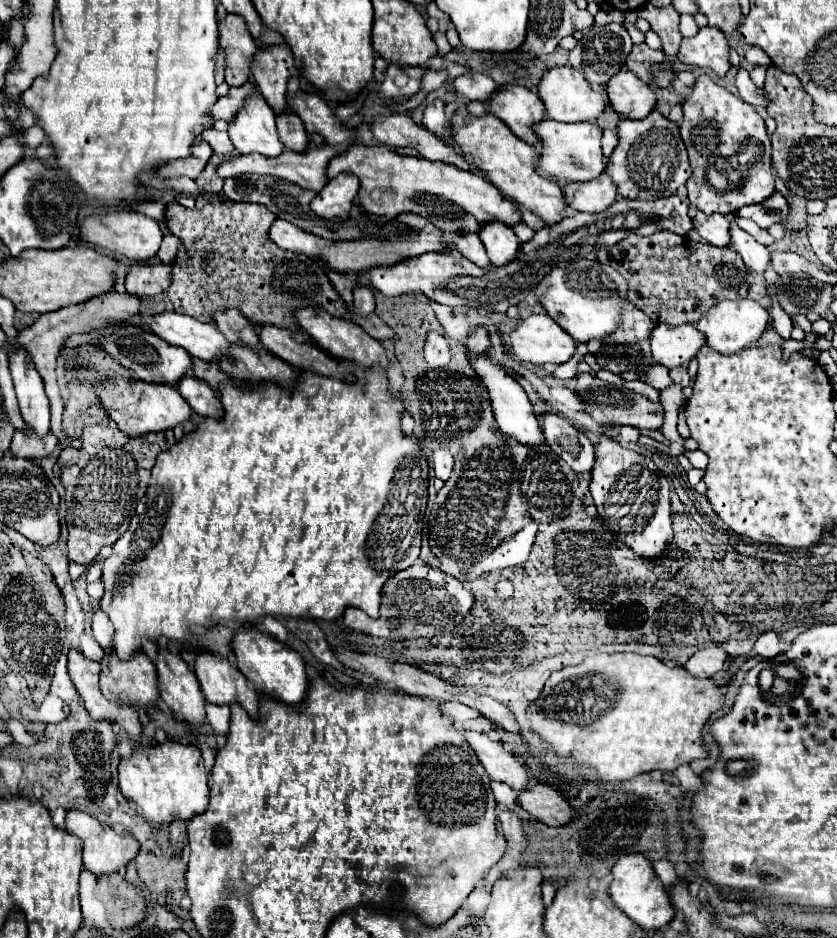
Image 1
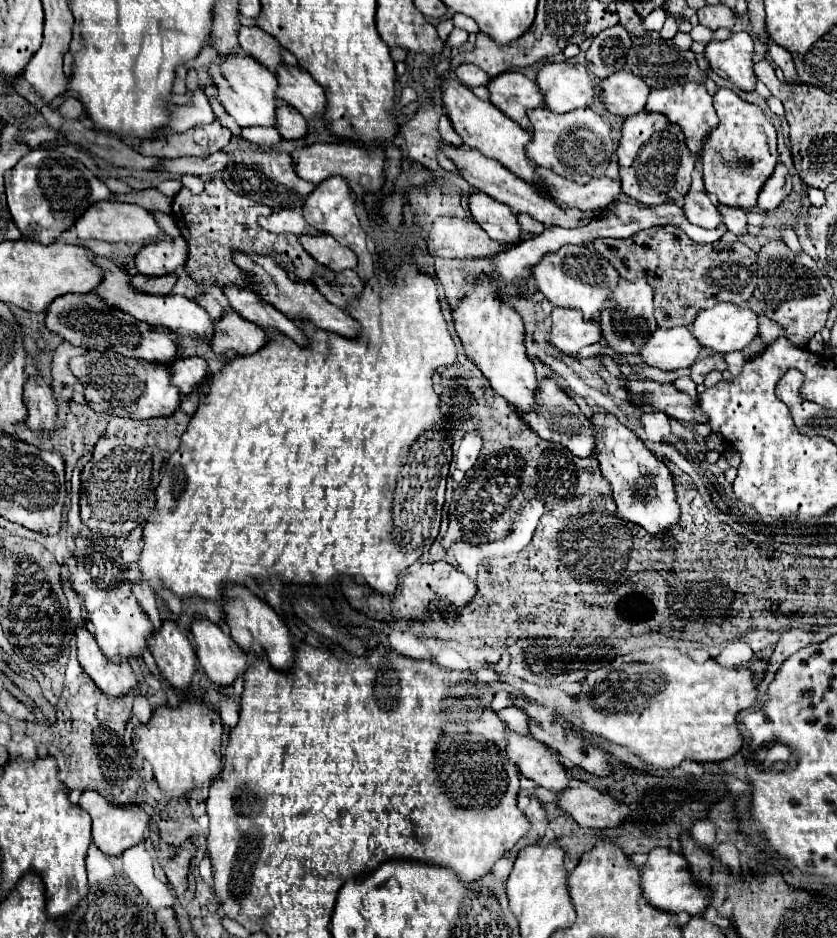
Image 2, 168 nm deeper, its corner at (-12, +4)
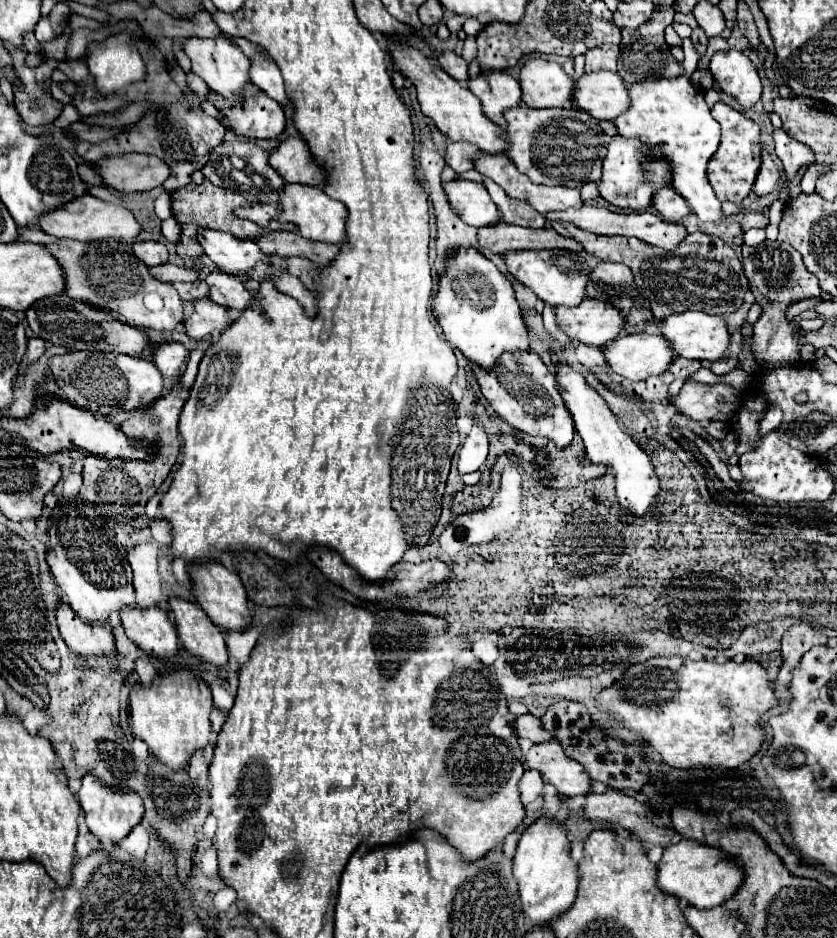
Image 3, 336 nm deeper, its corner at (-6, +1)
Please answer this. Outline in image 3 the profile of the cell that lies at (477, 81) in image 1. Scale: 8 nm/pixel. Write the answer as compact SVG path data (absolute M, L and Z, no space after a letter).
M442 52L438 56L438 62L440 62L442 70L448 72L452 78L456 78L460 82L466 82L466 78L468 78L468 64L466 64L466 60L462 56L458 56L454 52Z

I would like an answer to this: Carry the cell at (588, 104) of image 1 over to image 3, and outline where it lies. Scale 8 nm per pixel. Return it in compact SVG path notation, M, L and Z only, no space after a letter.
M530 58L520 70L522 102L530 108L564 108L572 104L574 80L560 64Z

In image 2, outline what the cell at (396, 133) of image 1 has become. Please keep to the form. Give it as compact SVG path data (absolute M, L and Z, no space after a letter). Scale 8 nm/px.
M440 143L440 151L450 157L458 169L458 175L464 177L472 187L476 187L478 191L490 195L492 199L508 205L516 215L518 213L526 213L534 219L538 219L544 225L558 225L558 227L580 227L584 223L588 223L592 217L596 217L598 213L602 213L604 209L596 209L596 211L578 211L578 209L562 209L558 207L550 197L542 195L536 187L532 187L530 183L524 183L522 179L518 179L516 175L512 175L506 167L502 167L498 161L486 157L484 153L480 153L478 149L472 149L468 145L448 145L448 143Z

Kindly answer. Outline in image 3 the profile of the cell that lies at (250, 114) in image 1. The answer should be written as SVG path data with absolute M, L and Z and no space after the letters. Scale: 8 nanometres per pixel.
M216 36L210 40L202 40L202 38L188 38L182 44L186 56L192 60L192 72L198 74L214 92L218 92L224 98L236 100L242 96L242 88L244 84L248 84L250 76L250 60L242 54L242 50L232 44L230 40L226 40L224 36Z

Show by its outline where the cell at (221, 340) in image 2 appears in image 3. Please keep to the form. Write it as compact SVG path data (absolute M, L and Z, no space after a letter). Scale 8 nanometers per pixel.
M200 298L196 302L184 302L184 328L186 334L194 340L206 336L216 336L230 326L226 318L226 308L214 304L210 298Z

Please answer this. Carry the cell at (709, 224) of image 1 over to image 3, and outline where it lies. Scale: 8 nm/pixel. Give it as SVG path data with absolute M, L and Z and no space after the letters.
M670 186L654 192L652 206L664 216L664 220L670 220L670 222L680 222L690 214L686 200L682 200L682 196L678 196Z

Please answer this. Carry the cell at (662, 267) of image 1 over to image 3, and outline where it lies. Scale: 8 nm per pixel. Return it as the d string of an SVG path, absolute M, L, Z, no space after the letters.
M562 222L550 226L560 234L580 242L584 250L596 258L626 264L632 270L636 284L646 292L650 310L656 320L664 320L670 314L686 310L702 310L714 316L724 316L736 312L744 302L744 294L748 292L748 280L736 250L718 236L696 232L686 236L674 252L664 252L662 248L650 246L638 238L598 236L580 228L572 228L570 224L564 228Z

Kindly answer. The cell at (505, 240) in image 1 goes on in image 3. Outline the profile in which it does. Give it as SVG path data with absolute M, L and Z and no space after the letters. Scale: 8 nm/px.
M450 180L444 184L446 198L454 212L470 226L492 226L498 222L498 208L484 184L470 180Z

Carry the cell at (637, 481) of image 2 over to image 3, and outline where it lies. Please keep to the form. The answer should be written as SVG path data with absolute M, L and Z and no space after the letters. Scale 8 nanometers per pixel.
M560 360L556 366L558 366L558 372L556 372L558 390L566 402L566 408L570 410L570 414L574 418L578 434L582 436L582 440L586 444L588 458L594 464L606 464L616 472L616 496L618 496L620 506L626 512L644 516L650 510L656 494L660 492L660 482L654 474L654 466L652 466L648 454L632 440L630 434L626 434L620 428L618 418L612 414L612 410L602 400L602 396L598 396L598 392L586 384L586 380L580 372L572 370L564 360Z

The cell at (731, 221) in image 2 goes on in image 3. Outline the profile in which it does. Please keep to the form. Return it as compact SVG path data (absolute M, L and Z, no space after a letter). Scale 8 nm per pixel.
M678 76L674 80L644 80L628 86L630 108L620 114L614 124L620 136L638 136L648 148L662 146L662 160L670 164L672 182L670 186L690 204L690 210L704 222L720 220L724 214L716 200L712 186L708 184L706 166L710 156L718 150L720 128L710 116L710 108L704 102L704 94L696 90L688 78Z

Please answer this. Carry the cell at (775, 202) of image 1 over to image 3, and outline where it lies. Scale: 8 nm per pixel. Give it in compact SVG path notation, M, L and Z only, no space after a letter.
M762 148L762 164L760 164L760 172L758 172L756 182L754 182L754 192L758 196L768 194L778 184L778 178L780 178L780 174L778 174L776 164L772 162L770 154L766 152L766 148Z

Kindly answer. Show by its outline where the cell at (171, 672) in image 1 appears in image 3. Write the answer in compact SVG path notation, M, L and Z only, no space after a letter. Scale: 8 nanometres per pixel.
M158 606L124 608L120 612L120 620L126 636L144 652L162 660L172 660L176 656L178 636L166 610Z

